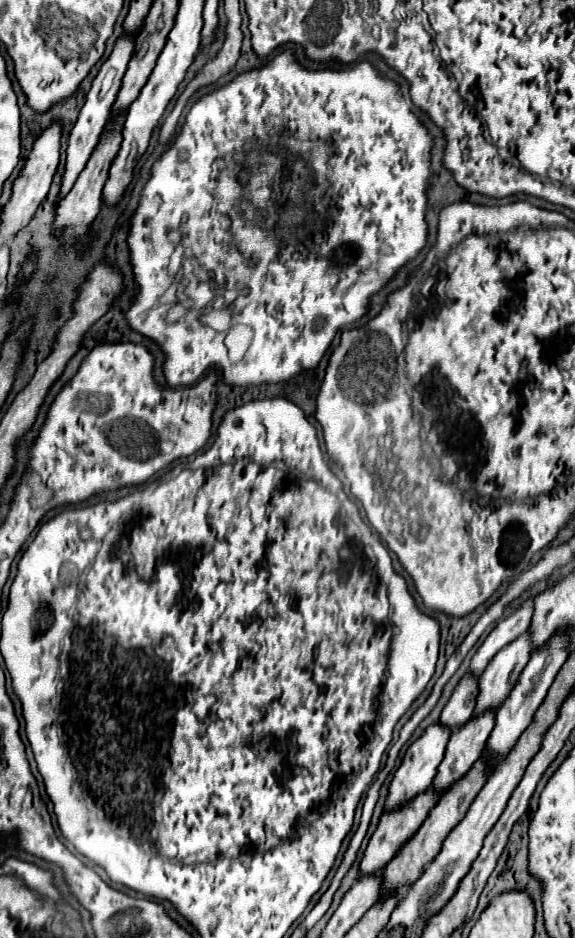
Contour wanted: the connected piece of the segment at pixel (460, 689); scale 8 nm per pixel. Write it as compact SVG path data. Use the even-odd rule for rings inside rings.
M469 672L459 680L453 696L441 712L439 722L449 726L451 730L463 726L473 716L473 704L477 702L477 680L469 676Z

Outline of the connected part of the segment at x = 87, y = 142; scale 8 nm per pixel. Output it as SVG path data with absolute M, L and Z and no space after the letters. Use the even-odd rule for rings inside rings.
M121 36L117 42L115 42L115 48L109 56L109 60L101 66L99 74L95 76L93 80L93 86L87 94L87 100L85 100L85 106L81 108L79 112L79 118L77 118L77 124L73 126L71 130L71 136L69 136L69 148L67 148L67 164L65 164L65 174L63 174L63 184L61 184L61 198L69 192L69 188L75 184L81 168L85 168L93 148L97 146L97 140L103 132L103 126L107 124L109 120L109 108L113 106L113 100L117 98L117 92L121 88L121 76L125 74L125 64L129 64L131 56L133 56L133 48L135 48L135 38L137 36Z

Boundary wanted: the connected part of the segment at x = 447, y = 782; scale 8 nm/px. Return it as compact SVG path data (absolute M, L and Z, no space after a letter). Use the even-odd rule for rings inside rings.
M477 716L477 720L469 720L465 728L459 728L457 732L451 734L445 758L433 780L435 790L445 792L483 754L485 740L493 730L493 720L495 716Z

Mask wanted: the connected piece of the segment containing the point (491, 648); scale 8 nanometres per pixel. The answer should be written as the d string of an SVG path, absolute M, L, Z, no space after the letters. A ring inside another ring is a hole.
M525 600L517 610L513 610L509 616L499 620L495 628L489 632L489 636L483 640L479 650L475 652L471 660L471 672L481 674L489 660L509 642L513 642L521 632L529 628L529 620L533 618L533 600Z

